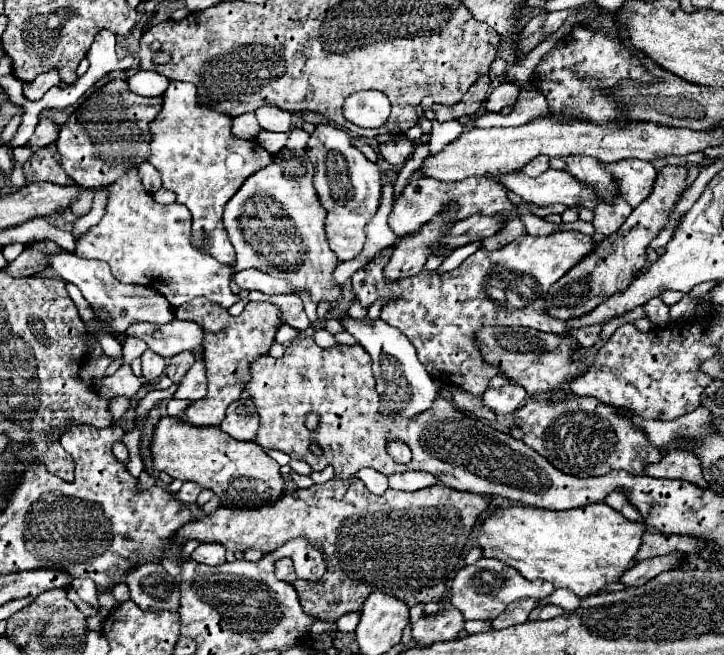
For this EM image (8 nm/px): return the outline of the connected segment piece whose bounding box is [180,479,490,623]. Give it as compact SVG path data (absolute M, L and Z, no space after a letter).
M330 479L320 485L312 485L310 489L298 489L294 493L282 495L282 499L274 505L266 505L252 511L234 511L228 507L218 507L216 513L206 515L198 521L188 523L180 529L180 539L198 539L198 541L220 541L232 553L258 549L264 555L272 553L276 547L284 545L290 539L306 539L316 549L322 551L328 561L328 569L324 577L316 583L302 581L298 589L298 597L302 609L314 619L336 623L344 613L360 611L362 603L372 591L384 591L388 595L398 597L408 607L414 603L440 601L446 591L446 581L456 569L460 561L460 553L474 529L480 513L490 505L490 497L482 497L478 493L466 493L448 489L444 485L426 487L420 491L394 491L386 489L384 495L374 495L366 489L360 479L352 479L344 483L344 479Z

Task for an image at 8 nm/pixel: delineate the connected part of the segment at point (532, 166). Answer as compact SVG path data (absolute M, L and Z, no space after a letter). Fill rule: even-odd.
M538 155L536 159L532 159L530 163L526 163L526 165L524 165L522 173L524 173L524 175L528 175L528 177L538 177L538 175L540 175L540 173L544 173L546 169L548 169L548 157Z

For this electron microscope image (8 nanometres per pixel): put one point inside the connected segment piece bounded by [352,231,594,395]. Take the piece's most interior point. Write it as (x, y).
(440, 314)

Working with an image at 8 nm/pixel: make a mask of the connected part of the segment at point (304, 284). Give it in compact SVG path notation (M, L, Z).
M292 127L288 131L288 139L300 139L298 147L284 147L280 153L274 155L274 161L256 171L256 175L250 175L242 187L236 191L236 195L226 203L224 207L224 229L228 231L228 237L236 249L236 269L260 269L268 275L280 275L280 279L288 281L290 287L296 291L308 291L310 299L314 303L320 301L332 301L332 305L342 299L344 289L334 283L334 269L338 265L338 257L332 253L326 231L324 231L324 219L326 211L320 203L320 197L314 189L314 167L308 159L306 143L310 139L310 133L306 133L302 127Z

